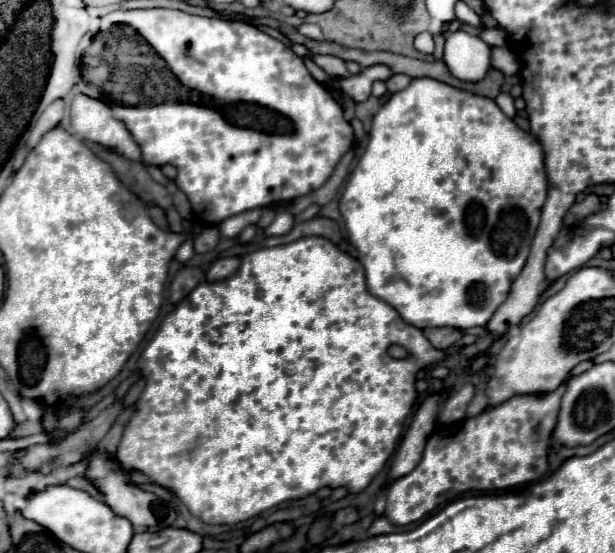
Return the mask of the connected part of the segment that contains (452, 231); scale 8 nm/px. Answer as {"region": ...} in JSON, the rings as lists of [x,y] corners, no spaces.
{"region":[[[417,77],[411,79],[411,83],[403,91],[393,93],[391,99],[373,117],[369,145],[345,185],[343,197],[339,201],[339,209],[345,219],[349,239],[359,253],[357,259],[365,269],[369,293],[393,305],[401,313],[401,317],[417,329],[425,329],[425,327],[471,329],[471,327],[485,327],[489,323],[493,313],[507,299],[511,283],[523,271],[531,241],[539,227],[539,217],[541,217],[541,207],[545,203],[545,197],[547,197],[547,177],[543,165],[543,149],[541,143],[531,133],[519,129],[489,97],[455,89],[431,77]]]}

